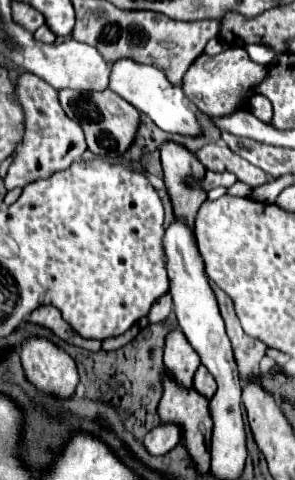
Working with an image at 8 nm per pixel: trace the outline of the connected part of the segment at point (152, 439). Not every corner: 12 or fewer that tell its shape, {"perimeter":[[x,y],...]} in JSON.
{"perimeter":[[160,424],[144,438],[150,454],[170,452],[182,438],[178,424]]}

